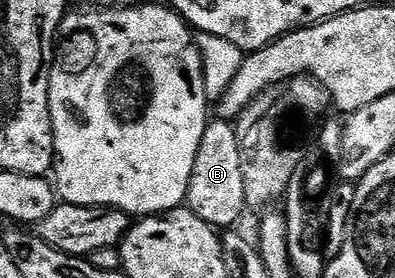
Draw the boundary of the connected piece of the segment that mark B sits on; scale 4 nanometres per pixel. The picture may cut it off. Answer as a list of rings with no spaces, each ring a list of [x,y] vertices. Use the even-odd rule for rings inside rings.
[[[211,120],[201,136],[197,160],[193,160],[193,176],[187,189],[186,209],[193,211],[205,224],[216,228],[231,228],[248,209],[245,200],[245,180],[241,176],[240,131],[230,121]]]

